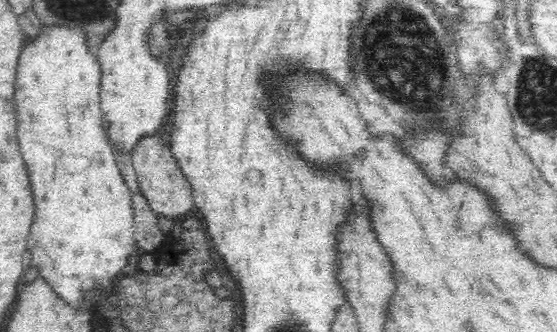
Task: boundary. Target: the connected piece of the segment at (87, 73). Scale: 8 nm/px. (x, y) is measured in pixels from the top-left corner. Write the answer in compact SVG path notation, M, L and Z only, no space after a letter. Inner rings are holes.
M54 26L54 28L43 28L42 36L34 39L34 42L28 41L28 46L24 48L24 52L22 52L22 56L20 56L20 66L18 66L18 82L16 82L16 106L18 106L18 140L20 140L20 150L22 150L22 156L24 156L24 162L26 162L26 166L28 166L28 172L30 172L30 182L32 182L32 190L34 190L34 204L36 204L36 218L34 218L34 224L32 224L32 230L30 230L30 236L28 236L28 250L30 250L30 254L32 254L32 260L30 260L30 264L38 270L38 274L44 278L44 280L48 280L48 284L50 284L50 288L66 302L66 304L70 304L72 308L82 308L84 306L84 302L86 302L86 298L92 294L92 292L96 292L96 294L108 294L110 290L112 290L112 286L114 284L118 284L120 280L120 276L126 275L128 270L124 272L122 268L129 268L128 266L128 258L133 255L134 249L136 249L137 244L135 242L135 230L133 227L134 224L134 213L133 213L133 200L132 193L130 193L130 189L126 188L126 183L124 183L124 179L122 179L122 175L120 175L120 171L118 170L118 166L116 166L116 160L114 160L114 152L110 150L110 146L108 146L108 140L106 140L106 134L104 134L104 128L102 128L102 112L100 112L100 69L98 68L98 63L96 63L96 57L94 52L92 54L88 54L88 47L86 47L86 43L84 43L84 34L80 30L71 30L70 28L60 28ZM120 274L120 276L118 276ZM118 276L118 280L116 282L90 282L88 278L96 278L96 280L110 280L110 278L116 278Z

